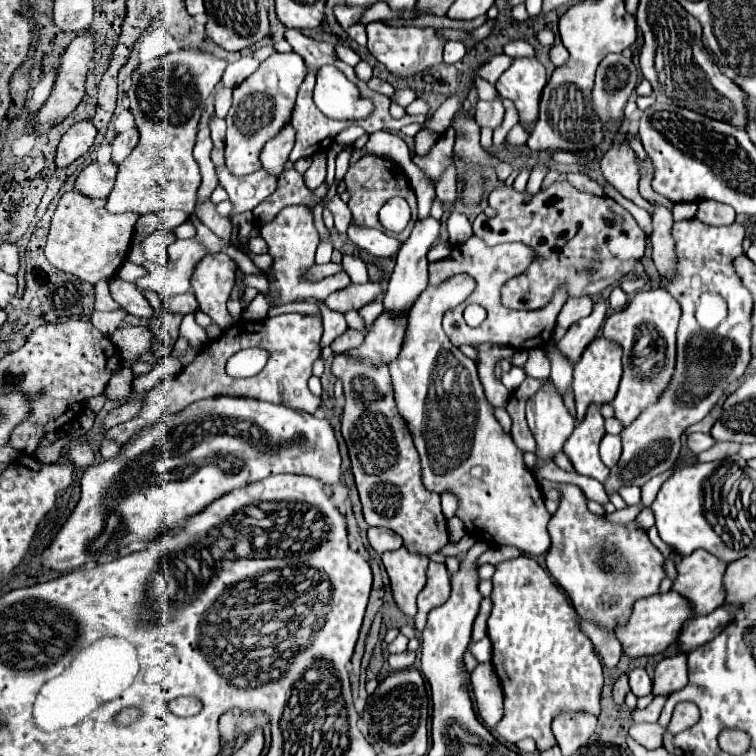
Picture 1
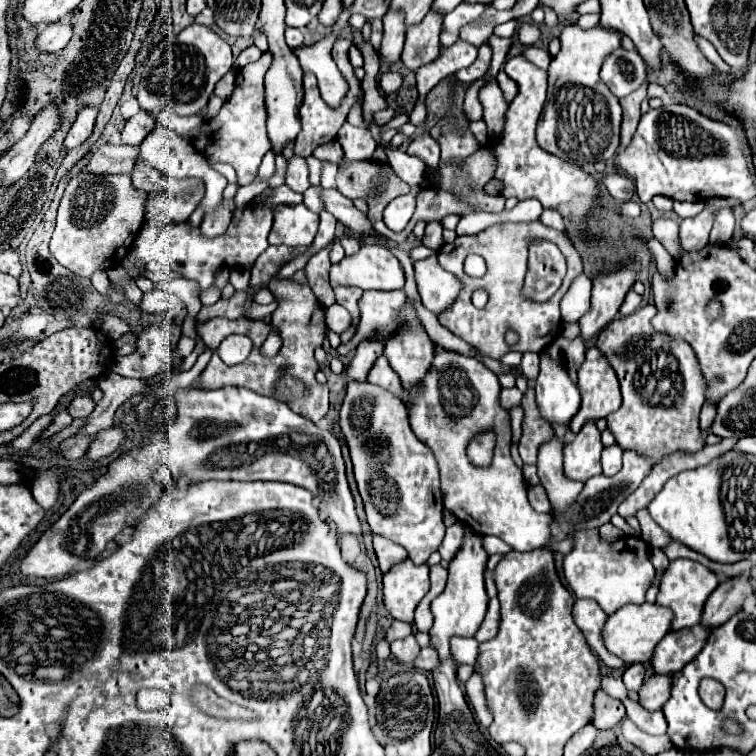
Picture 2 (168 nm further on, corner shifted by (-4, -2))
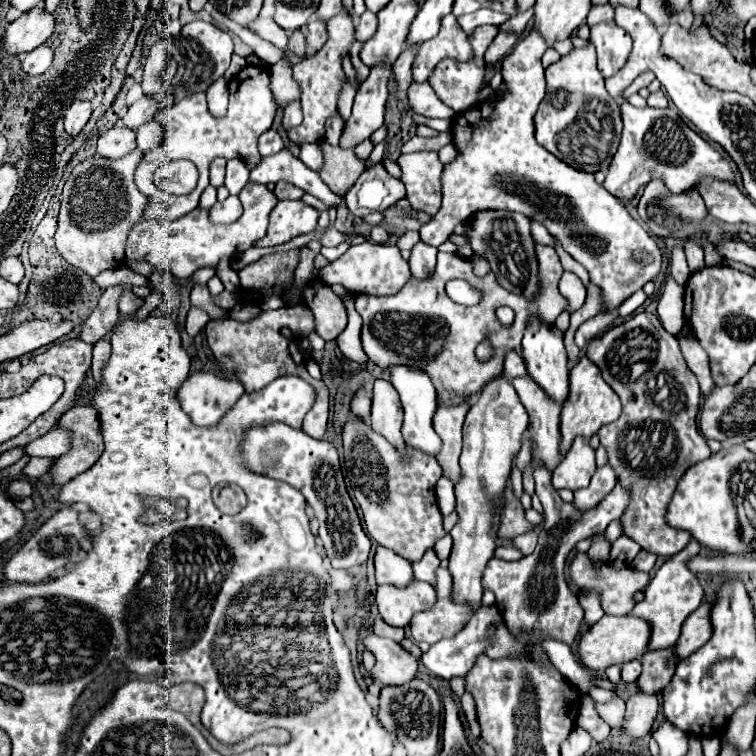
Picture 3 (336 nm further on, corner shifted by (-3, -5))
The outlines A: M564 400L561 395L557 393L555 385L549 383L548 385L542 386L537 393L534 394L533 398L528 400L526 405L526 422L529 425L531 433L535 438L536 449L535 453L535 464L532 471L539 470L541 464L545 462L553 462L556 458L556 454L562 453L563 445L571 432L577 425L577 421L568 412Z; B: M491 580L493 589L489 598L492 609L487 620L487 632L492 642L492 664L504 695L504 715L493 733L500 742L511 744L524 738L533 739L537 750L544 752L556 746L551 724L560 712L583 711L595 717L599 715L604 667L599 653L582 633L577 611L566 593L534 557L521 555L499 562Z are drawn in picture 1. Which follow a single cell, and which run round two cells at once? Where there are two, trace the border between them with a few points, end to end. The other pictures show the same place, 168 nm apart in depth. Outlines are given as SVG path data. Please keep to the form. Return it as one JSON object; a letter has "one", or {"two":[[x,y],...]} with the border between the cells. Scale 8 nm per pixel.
{"A":"one","B":"one"}

